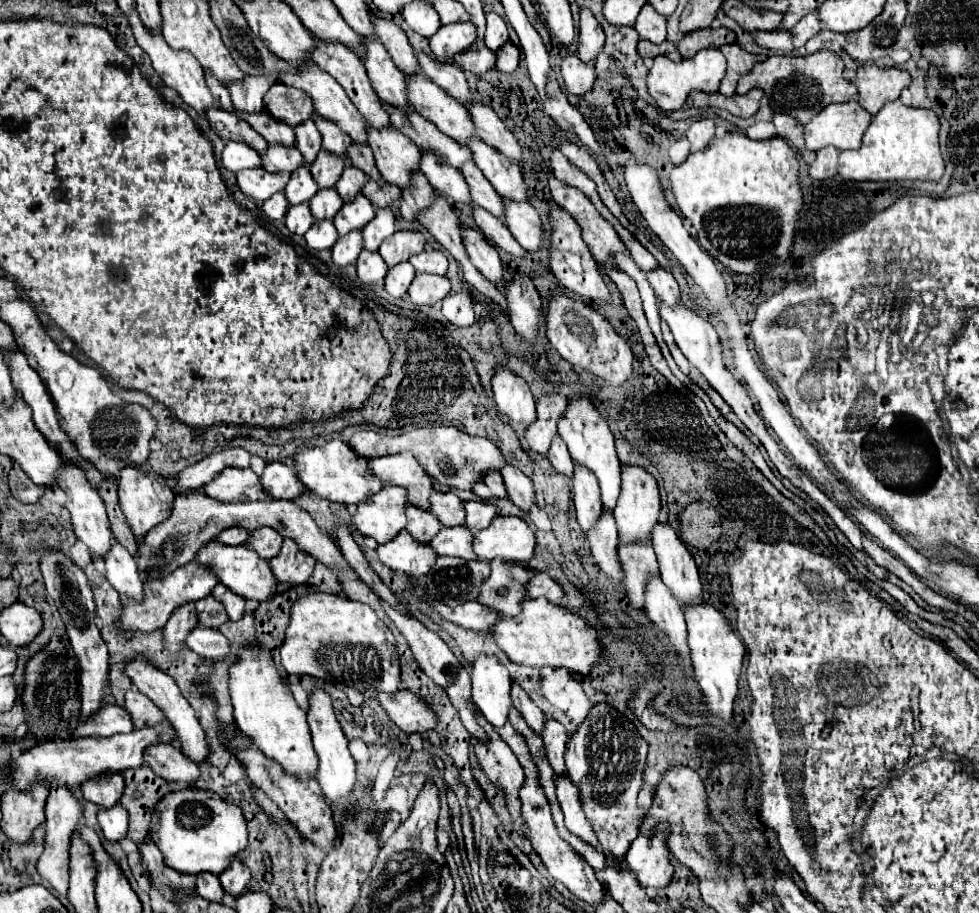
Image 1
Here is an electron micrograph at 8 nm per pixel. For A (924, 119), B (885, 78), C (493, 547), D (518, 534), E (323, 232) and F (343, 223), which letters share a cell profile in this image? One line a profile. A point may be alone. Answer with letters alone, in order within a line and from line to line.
A
B
C D
E
F

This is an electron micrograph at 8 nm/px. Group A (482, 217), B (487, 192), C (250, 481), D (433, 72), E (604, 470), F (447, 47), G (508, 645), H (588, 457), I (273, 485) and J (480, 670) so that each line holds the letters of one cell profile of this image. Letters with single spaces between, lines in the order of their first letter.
A
B
C
D
E H
F
G
I
J

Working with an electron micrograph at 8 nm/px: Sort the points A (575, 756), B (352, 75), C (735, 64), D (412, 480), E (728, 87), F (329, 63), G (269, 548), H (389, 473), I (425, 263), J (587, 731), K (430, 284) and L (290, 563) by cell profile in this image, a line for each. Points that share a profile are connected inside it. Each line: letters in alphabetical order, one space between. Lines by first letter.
A J
B F
C E
D H
G
I
K
L

